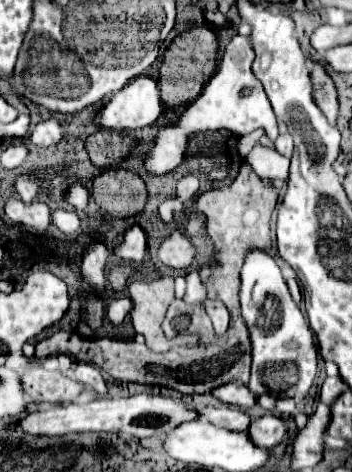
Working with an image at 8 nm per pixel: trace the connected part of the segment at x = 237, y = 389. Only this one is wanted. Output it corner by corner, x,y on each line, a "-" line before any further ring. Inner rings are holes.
232,379
232,381
224,383
224,385
214,387
214,389
212,389
212,395
214,395
216,399
224,401
224,403
238,405
238,407
242,407
242,409
248,409
248,407
252,407
252,405
256,403
256,397
250,395
248,387
244,387
242,381
238,381
238,379

